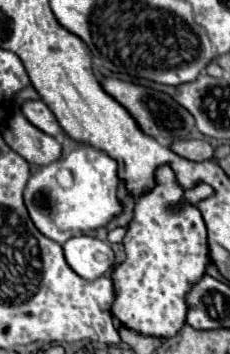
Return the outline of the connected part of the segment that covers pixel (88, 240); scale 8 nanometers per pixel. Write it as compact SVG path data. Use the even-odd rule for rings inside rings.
M79 235L63 243L63 253L69 267L83 279L97 279L103 273L111 271L115 255L111 247L97 237Z

